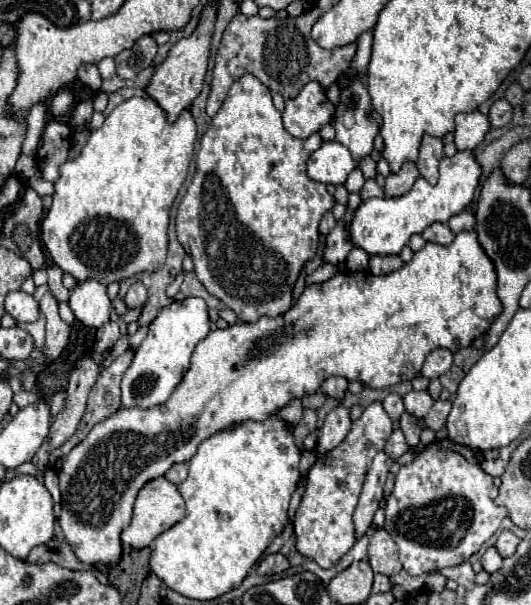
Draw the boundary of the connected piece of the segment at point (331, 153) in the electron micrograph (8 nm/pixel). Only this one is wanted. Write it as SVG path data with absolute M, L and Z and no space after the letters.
M325 141L307 161L307 175L325 185L341 185L357 167L349 149L337 141Z

